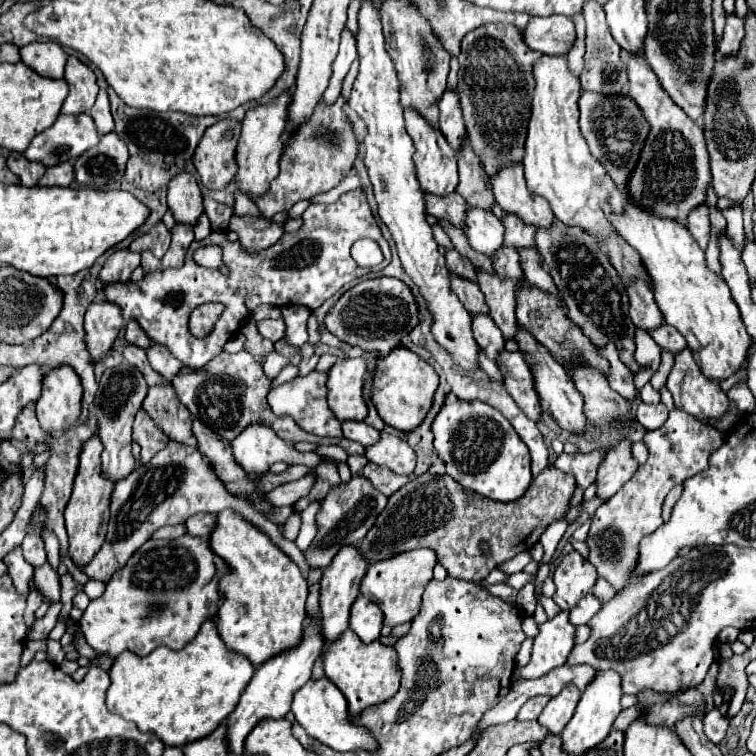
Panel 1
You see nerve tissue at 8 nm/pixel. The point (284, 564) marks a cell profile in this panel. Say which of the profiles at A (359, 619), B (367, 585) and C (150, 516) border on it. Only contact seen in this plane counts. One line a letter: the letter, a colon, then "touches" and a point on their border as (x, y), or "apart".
A: apart
B: apart
C: touches (267, 535)

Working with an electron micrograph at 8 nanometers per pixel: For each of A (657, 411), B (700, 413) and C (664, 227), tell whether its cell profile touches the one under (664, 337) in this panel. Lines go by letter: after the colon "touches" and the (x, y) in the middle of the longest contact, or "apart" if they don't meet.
A: apart
B: touches (680, 350)
C: touches (677, 330)

